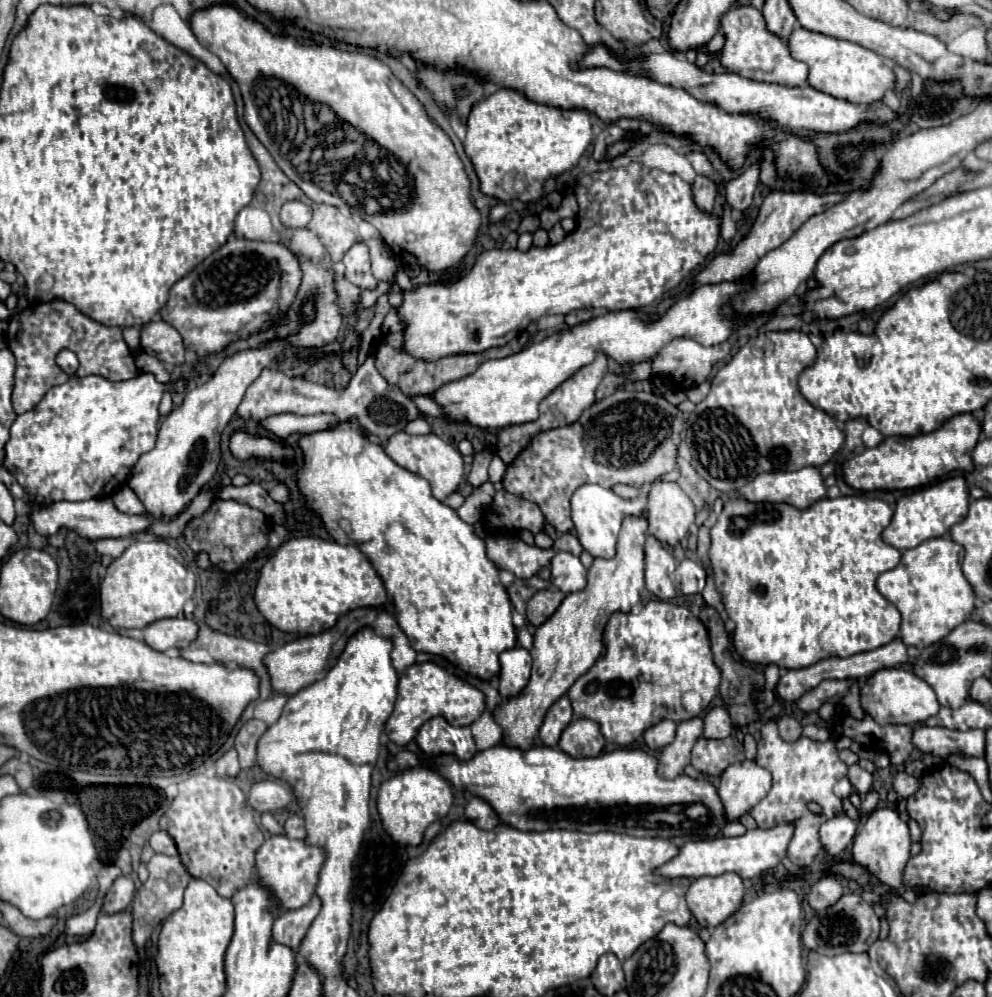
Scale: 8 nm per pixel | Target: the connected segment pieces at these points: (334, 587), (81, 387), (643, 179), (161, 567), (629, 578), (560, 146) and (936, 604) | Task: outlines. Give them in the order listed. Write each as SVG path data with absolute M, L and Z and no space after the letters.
M292 537L284 541L260 569L254 589L254 603L264 619L280 631L298 635L316 635L330 629L338 617L356 607L382 607L386 603L386 589L376 575L370 561L354 545L340 545L333 539Z
M140 373L128 381L108 381L98 375L76 377L72 375L66 383L52 387L44 399L30 411L16 417L10 427L10 441L6 443L4 467L16 477L20 487L44 501L86 501L92 497L112 495L120 485L126 483L130 467L138 457L150 451L156 443L158 433L158 405L164 391L182 391L184 381L172 381L168 385L158 383L154 375Z
M632 161L624 167L608 167L582 175L574 185L574 193L580 205L578 225L562 243L532 247L526 253L518 249L490 249L480 253L468 273L452 285L440 285L440 281L436 281L422 283L412 291L402 291L404 301L396 309L404 325L402 349L424 361L436 361L446 355L482 353L492 347L502 347L526 331L530 321L538 321L542 315L566 315L582 307L598 311L650 307L716 249L720 219L696 209L692 187L678 175Z
M164 539L134 543L108 565L108 573L100 585L100 613L112 627L144 629L146 625L158 619L182 615L182 607L194 595L194 587L196 587L196 577L192 577L184 567L184 563L174 557L172 547Z
M644 513L638 515L638 517L626 517L624 525L620 529L620 535L618 535L616 555L612 559L594 559L592 567L588 569L588 585L582 591L566 595L566 599L560 603L556 613L544 625L540 625L536 629L536 633L534 633L534 647L530 649L530 655L532 655L534 663L532 663L532 677L530 677L528 685L524 687L524 691L518 697L506 699L492 713L494 721L506 733L506 737L504 737L506 745L520 747L520 749L532 747L532 739L538 733L548 707L556 699L560 699L570 689L570 685L578 677L582 677L596 663L596 659L604 653L602 631L604 631L604 625L606 625L608 617L612 613L616 613L616 611L632 611L632 607L640 601L640 593L644 589L644 541L646 541L646 531L648 531L648 521L646 521Z
M500 89L472 107L464 149L474 163L484 195L502 201L536 201L544 195L544 181L574 169L590 143L588 111L538 105L518 91Z
M950 537L928 539L914 549L902 553L900 563L878 575L876 589L892 603L902 615L900 639L904 645L914 645L924 649L940 639L944 639L956 625L966 621L976 607L976 595L966 581L960 557L964 549Z

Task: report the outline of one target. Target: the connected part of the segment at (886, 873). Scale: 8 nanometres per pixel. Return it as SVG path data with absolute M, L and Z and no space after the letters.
M882 807L874 809L866 823L860 827L860 831L854 837L854 847L852 847L852 857L856 863L866 867L880 883L888 885L890 889L898 889L902 885L902 873L904 867L910 859L910 831L908 825L898 817L894 809Z

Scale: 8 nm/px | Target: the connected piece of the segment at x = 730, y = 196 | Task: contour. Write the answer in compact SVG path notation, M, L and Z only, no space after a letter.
M752 165L726 185L726 203L734 211L746 211L750 207L754 189L758 185L758 173L758 165Z

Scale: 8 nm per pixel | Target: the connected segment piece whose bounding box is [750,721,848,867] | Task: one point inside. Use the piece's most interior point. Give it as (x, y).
(803, 772)

